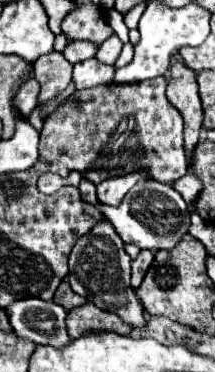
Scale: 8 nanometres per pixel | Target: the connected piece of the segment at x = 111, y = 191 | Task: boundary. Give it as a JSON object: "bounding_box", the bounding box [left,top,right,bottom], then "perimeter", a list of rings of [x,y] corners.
{"bounding_box":[98,173,144,205],"perimeter":[[[132,173],[124,177],[106,179],[98,185],[98,201],[104,205],[120,205],[124,195],[140,181],[144,179],[144,173]]]}

